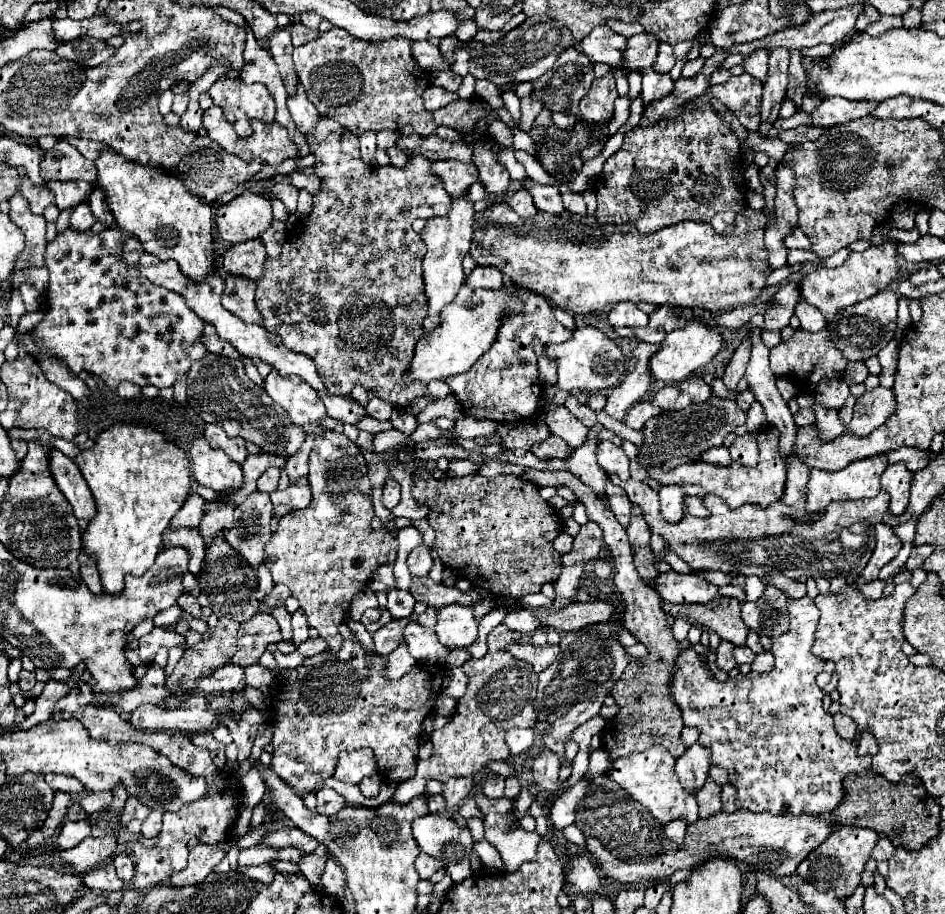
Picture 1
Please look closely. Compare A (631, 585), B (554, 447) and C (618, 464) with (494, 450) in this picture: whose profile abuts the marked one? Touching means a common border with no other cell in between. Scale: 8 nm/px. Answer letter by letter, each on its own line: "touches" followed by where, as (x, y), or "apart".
A: touches (575, 477)
B: touches (564, 458)
C: touches (598, 463)

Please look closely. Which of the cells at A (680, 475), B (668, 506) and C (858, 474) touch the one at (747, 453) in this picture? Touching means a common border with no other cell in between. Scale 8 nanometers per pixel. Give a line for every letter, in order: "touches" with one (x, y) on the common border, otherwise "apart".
A: touches (758, 456)
B: apart
C: apart

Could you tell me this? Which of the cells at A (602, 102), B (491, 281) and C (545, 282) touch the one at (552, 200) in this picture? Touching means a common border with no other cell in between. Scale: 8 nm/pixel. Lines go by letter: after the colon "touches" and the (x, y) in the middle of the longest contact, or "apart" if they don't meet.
A: apart
B: apart
C: touches (551, 213)

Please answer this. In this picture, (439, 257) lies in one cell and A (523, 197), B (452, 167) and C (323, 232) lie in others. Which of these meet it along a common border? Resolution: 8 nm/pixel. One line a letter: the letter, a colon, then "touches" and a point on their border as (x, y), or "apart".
A: apart
B: touches (458, 197)
C: touches (423, 281)

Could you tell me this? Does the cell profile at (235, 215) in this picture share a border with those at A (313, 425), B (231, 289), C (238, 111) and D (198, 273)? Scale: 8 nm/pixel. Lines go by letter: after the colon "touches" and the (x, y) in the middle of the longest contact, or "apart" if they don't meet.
A: apart
B: apart
C: apart
D: touches (213, 219)

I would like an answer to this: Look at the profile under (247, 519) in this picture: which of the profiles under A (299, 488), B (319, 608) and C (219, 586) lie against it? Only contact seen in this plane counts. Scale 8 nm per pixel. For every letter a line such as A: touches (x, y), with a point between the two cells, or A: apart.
A: touches (271, 501)
B: touches (264, 546)
C: touches (240, 555)

